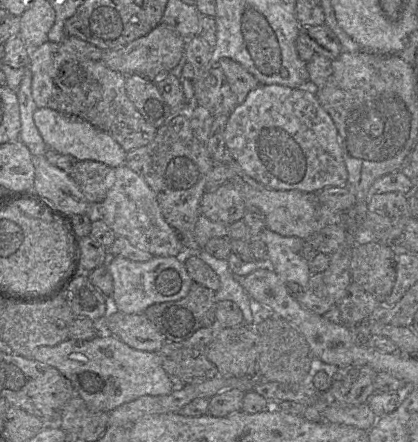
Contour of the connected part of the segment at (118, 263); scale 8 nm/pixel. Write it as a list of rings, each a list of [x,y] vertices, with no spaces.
[[[108,251],[103,265],[107,266],[113,279],[113,292],[109,297],[111,306],[125,314],[143,314],[153,304],[182,299],[188,294],[193,283],[186,270],[183,257],[153,257],[150,261],[138,262],[123,256],[113,256]]]

